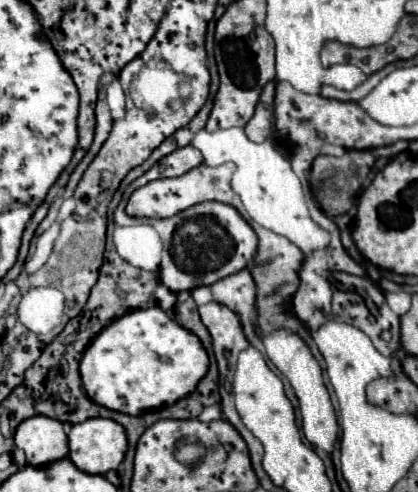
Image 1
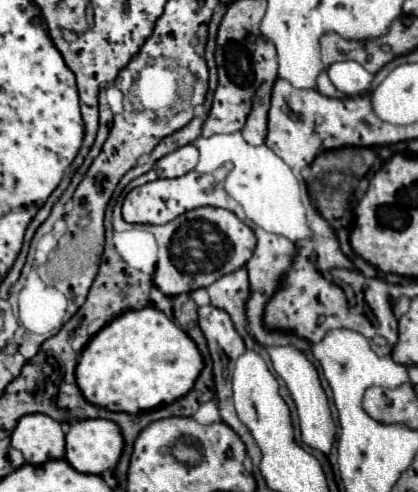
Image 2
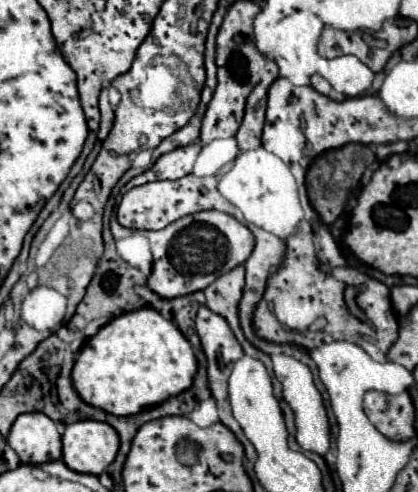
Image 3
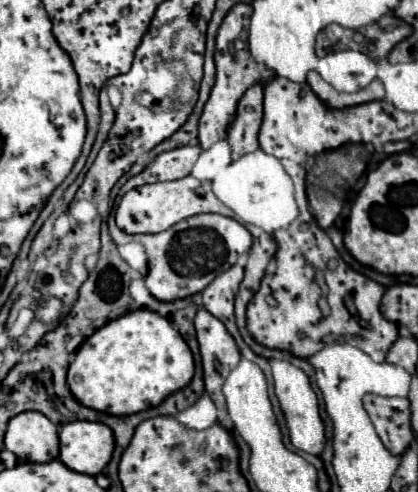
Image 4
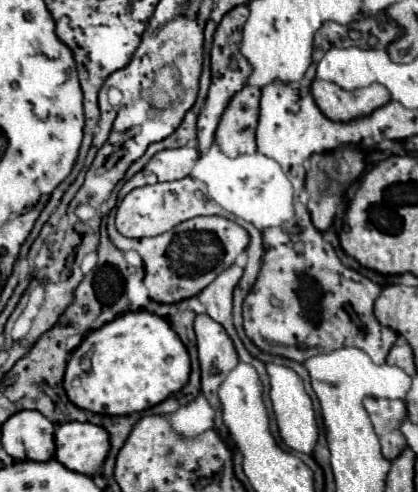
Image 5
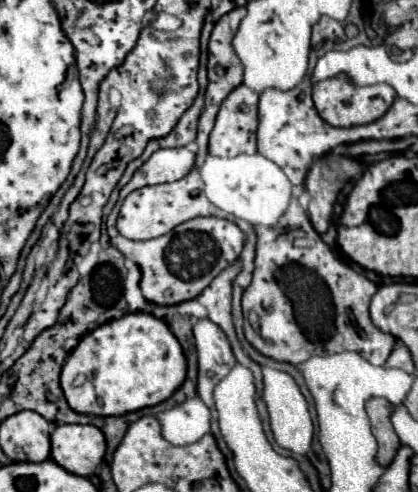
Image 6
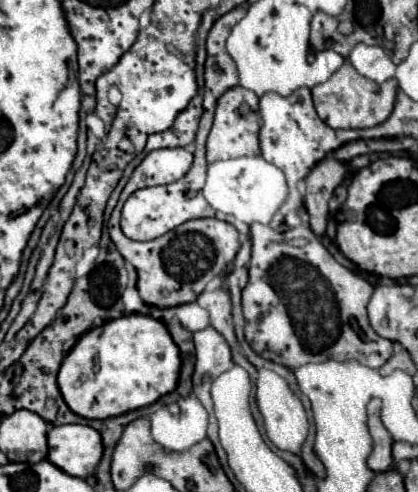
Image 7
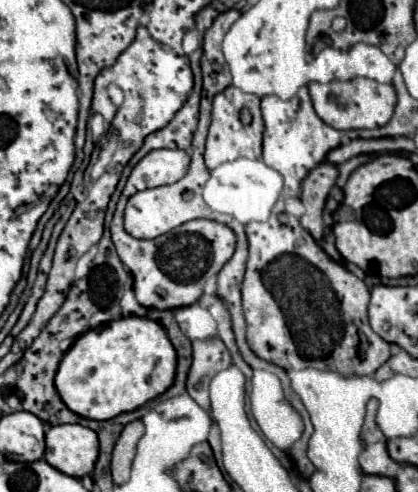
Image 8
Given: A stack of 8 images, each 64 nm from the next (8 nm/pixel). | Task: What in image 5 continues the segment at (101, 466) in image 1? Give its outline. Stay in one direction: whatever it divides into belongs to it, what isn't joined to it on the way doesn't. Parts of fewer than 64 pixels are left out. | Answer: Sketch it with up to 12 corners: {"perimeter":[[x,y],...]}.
{"perimeter":[[90,422],[56,428],[56,460],[94,476],[110,436]]}

